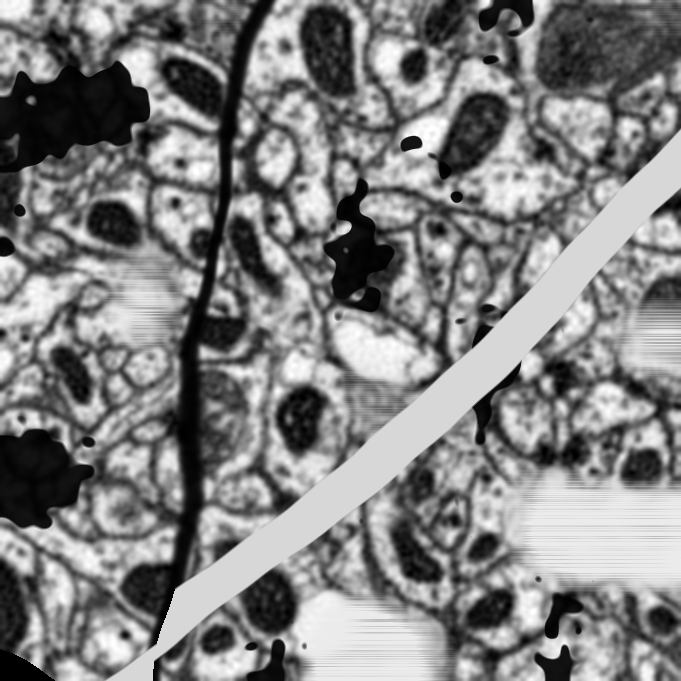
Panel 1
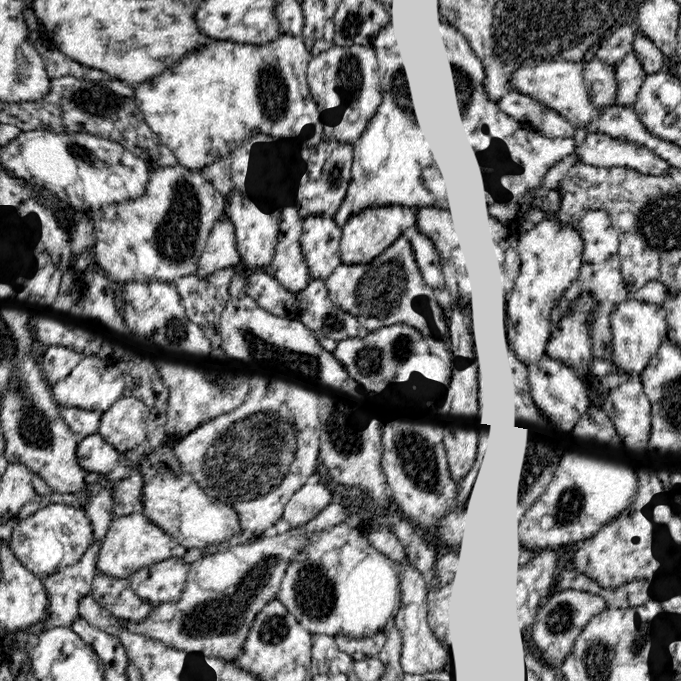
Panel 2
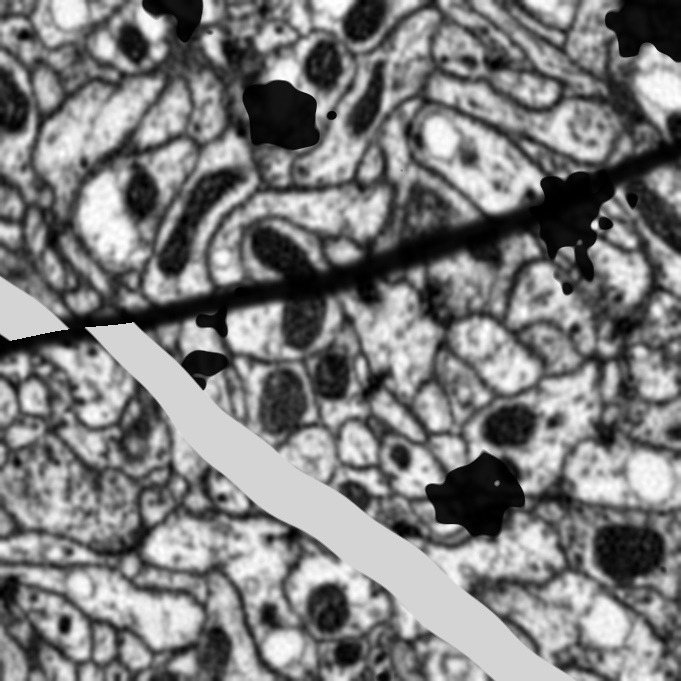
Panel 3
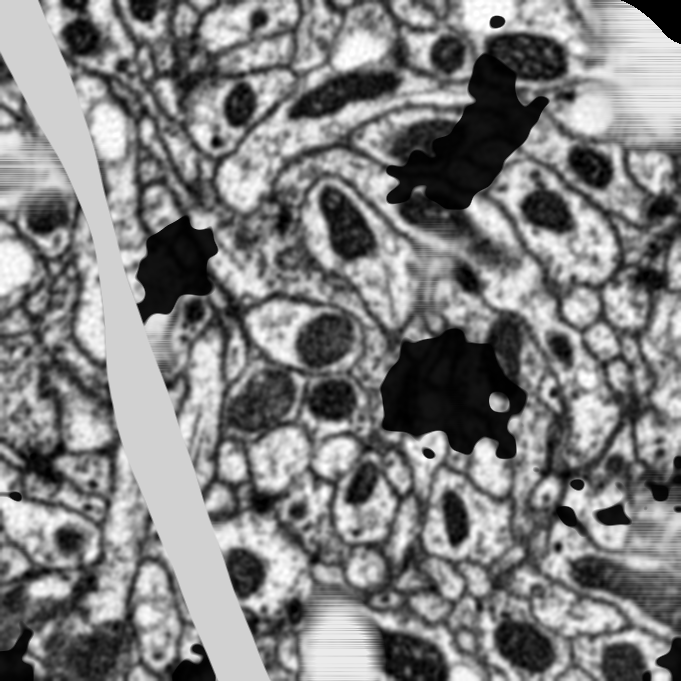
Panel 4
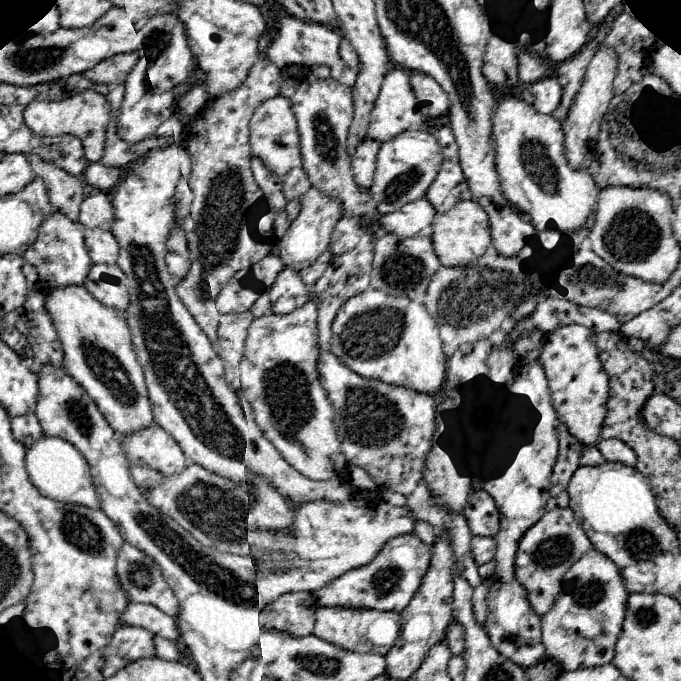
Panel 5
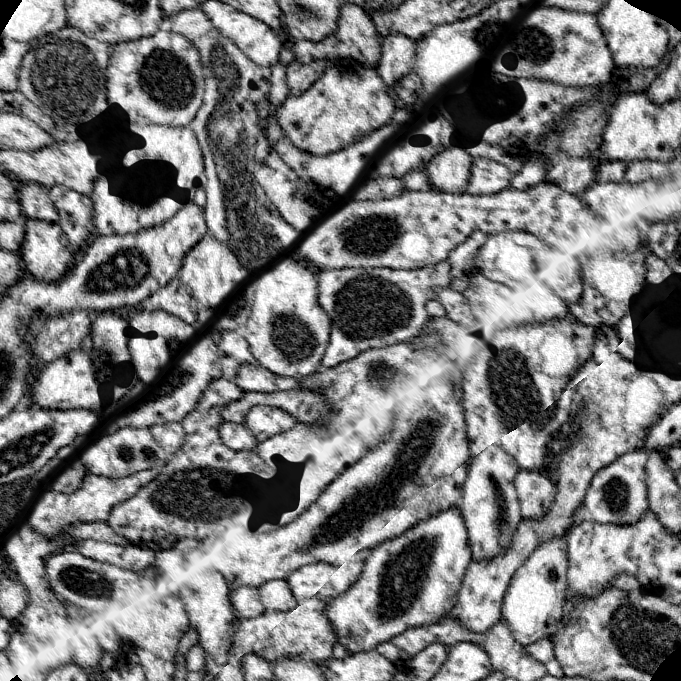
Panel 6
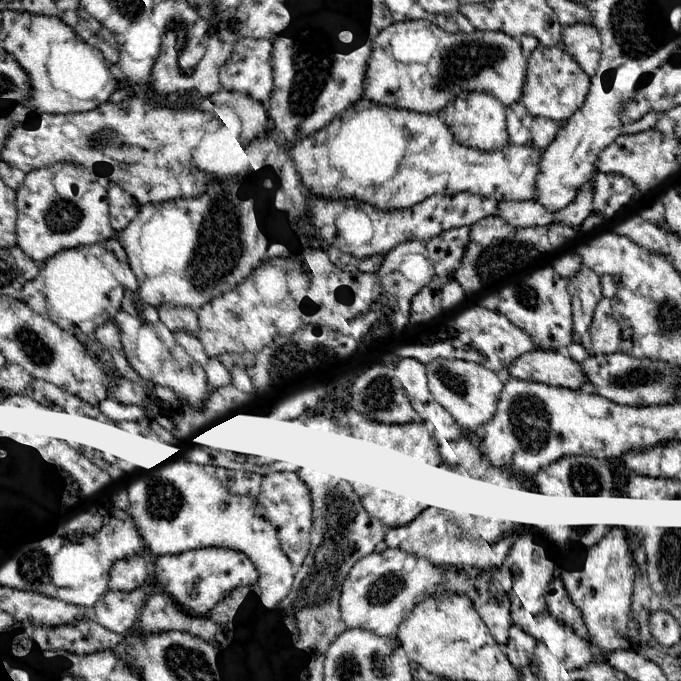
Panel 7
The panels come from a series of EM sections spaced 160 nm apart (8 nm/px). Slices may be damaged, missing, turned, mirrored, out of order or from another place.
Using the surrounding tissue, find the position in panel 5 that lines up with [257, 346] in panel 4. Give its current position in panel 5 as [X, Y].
[445, 361]

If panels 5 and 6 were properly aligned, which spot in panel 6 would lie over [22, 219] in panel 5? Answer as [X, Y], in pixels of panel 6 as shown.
[290, 656]

